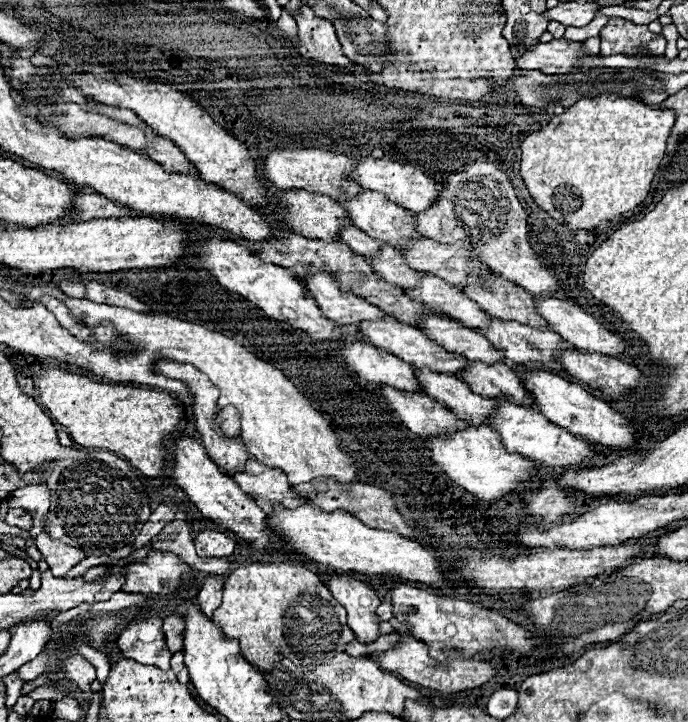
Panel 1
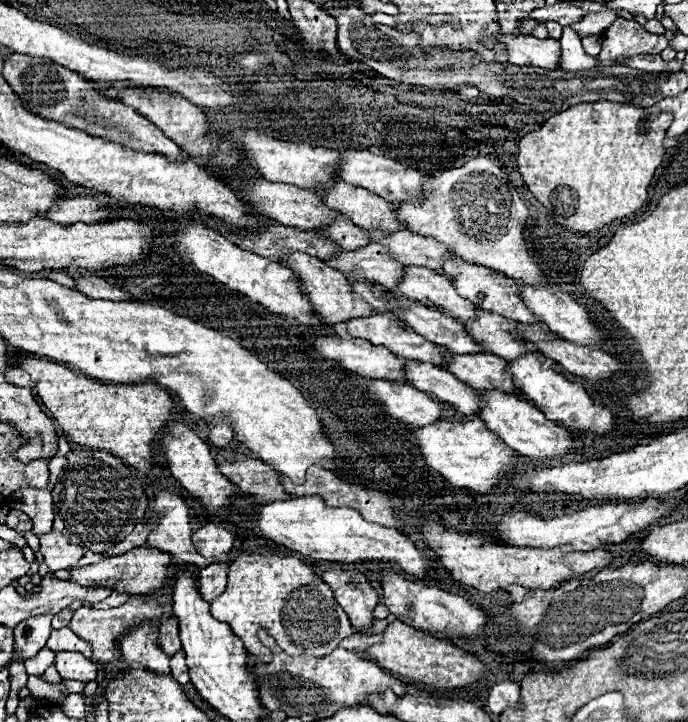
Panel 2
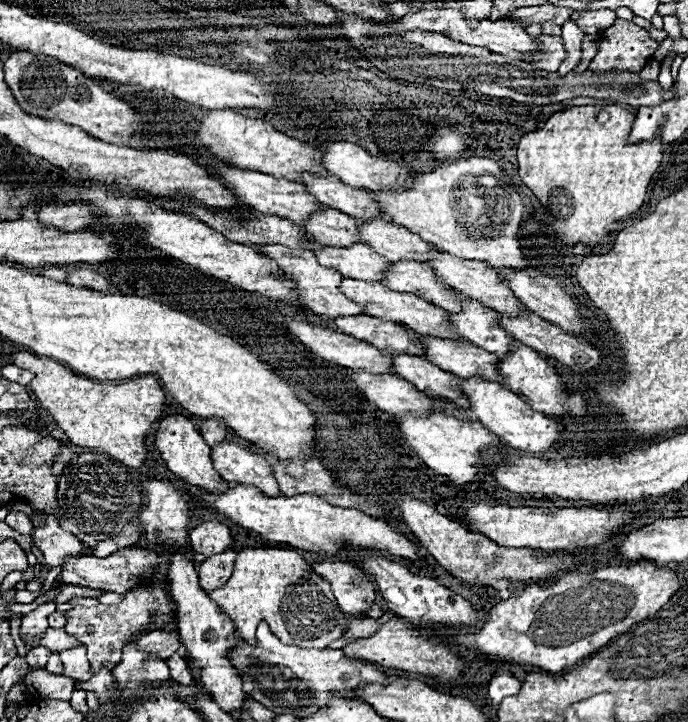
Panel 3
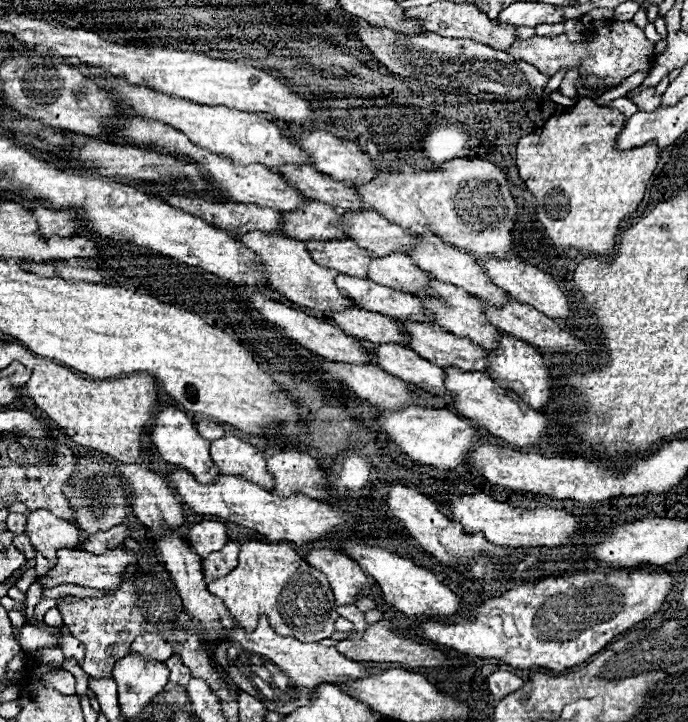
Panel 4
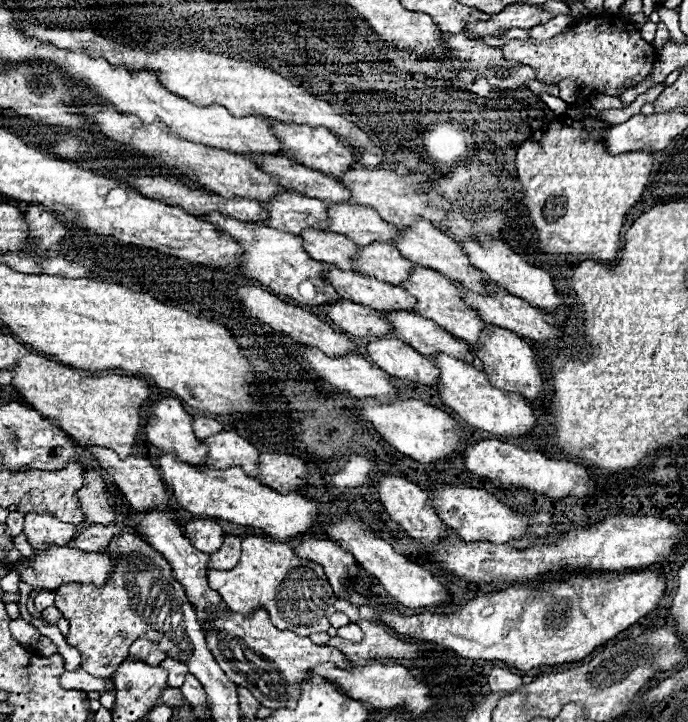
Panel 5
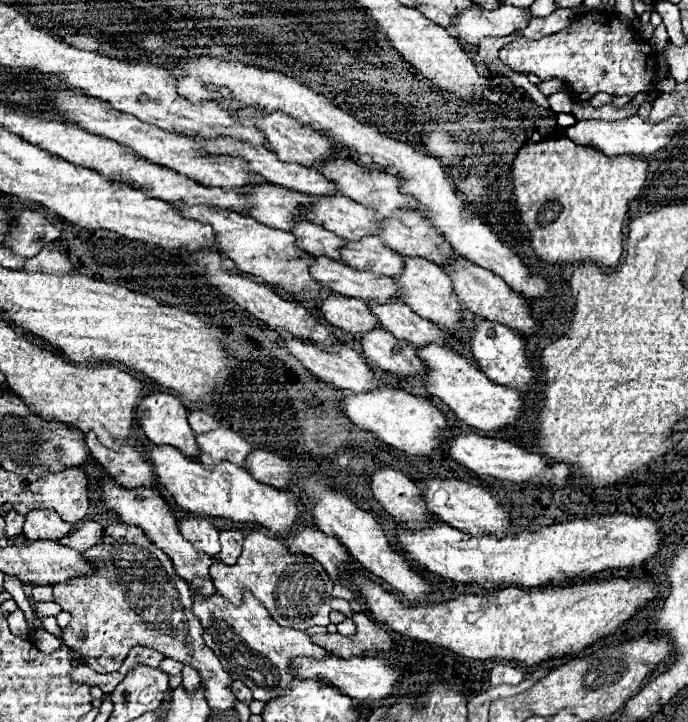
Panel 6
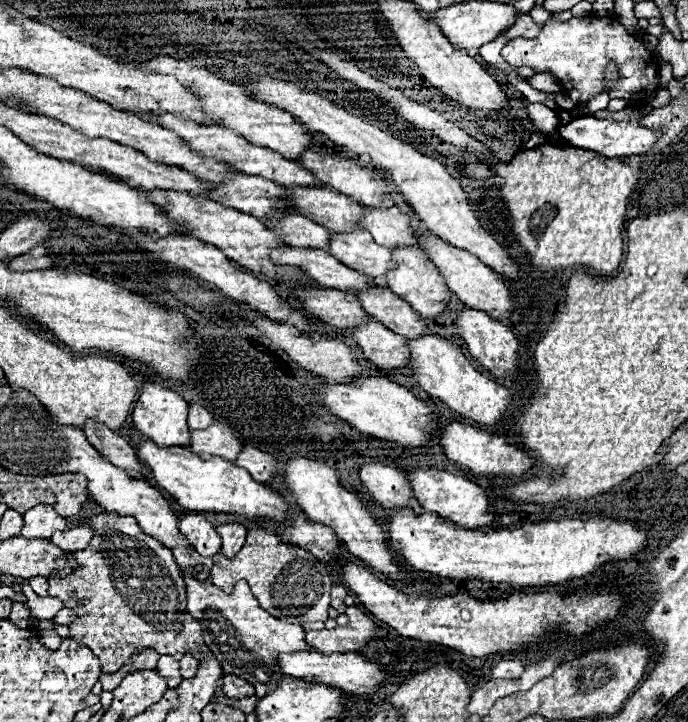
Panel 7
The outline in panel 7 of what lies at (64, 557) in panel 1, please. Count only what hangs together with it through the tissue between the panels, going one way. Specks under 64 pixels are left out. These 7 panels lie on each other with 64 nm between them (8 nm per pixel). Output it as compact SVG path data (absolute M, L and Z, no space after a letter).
M38 504L24 512L24 528L22 536L40 536L48 538L56 530L68 528L66 518L56 514L56 510L50 504Z

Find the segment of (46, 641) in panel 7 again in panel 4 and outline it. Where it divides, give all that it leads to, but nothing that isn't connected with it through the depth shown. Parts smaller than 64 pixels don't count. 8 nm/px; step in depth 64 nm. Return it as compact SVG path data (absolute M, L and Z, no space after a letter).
M44 647L40 649L42 654L41 661L44 663L50 663L58 669L62 669L64 656L61 648L48 648Z

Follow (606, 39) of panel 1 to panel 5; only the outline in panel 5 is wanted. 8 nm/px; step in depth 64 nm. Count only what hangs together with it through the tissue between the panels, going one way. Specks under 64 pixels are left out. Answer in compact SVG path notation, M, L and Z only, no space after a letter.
M608 14L584 18L582 22L572 24L550 40L510 40L502 46L502 54L504 60L530 66L536 72L538 80L544 84L572 78L576 82L580 98L590 98L596 94L620 96L628 80L634 82L630 88L642 84L654 66L652 44L642 40L640 32L632 24L616 20Z

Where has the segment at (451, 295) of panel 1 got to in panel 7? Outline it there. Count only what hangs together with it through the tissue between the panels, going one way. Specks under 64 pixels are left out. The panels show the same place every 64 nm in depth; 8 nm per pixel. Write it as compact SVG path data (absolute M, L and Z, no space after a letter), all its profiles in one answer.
M356 228L354 232L330 232L328 248L336 260L372 278L384 276L384 272L392 268L390 250L376 244L362 228Z

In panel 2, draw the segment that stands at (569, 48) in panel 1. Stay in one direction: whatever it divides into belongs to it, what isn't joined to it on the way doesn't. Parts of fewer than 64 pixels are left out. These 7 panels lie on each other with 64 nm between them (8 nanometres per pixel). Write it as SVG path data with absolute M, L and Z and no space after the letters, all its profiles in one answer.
M488 30L482 32L480 44L494 50L496 46L504 46L508 62L522 66L540 66L546 70L558 70L560 66L560 42L558 40L538 40L532 34L504 34L498 32L492 36Z

